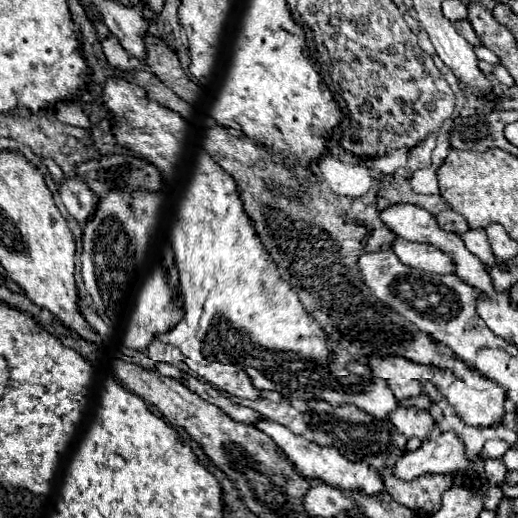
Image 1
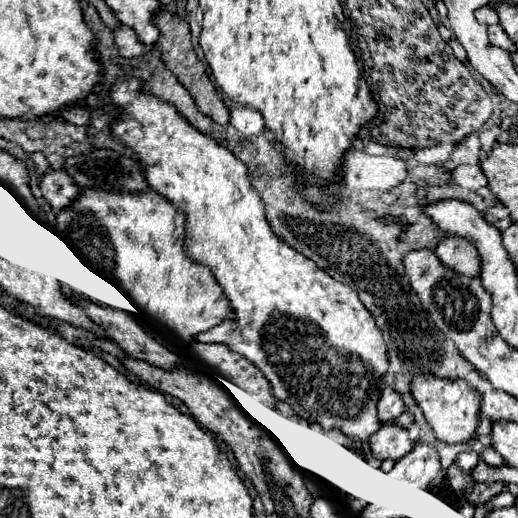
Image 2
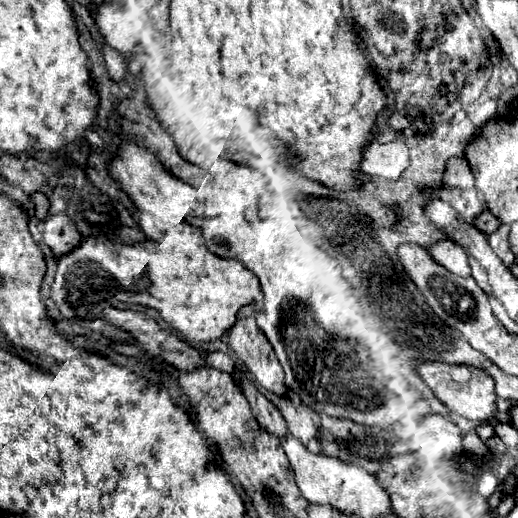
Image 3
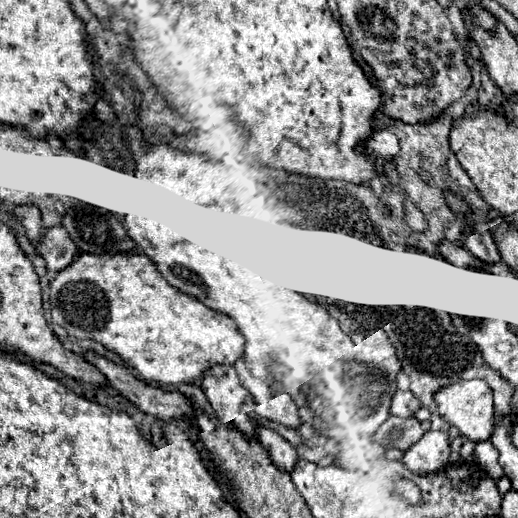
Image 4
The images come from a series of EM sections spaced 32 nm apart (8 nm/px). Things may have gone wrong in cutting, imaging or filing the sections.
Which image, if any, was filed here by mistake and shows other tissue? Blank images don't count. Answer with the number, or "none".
none

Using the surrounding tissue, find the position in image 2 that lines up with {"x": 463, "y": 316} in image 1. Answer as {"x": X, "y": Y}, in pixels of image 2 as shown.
{"x": 480, "y": 326}

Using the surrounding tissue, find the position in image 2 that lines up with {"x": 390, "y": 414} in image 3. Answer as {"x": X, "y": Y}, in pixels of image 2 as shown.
{"x": 372, "y": 425}

